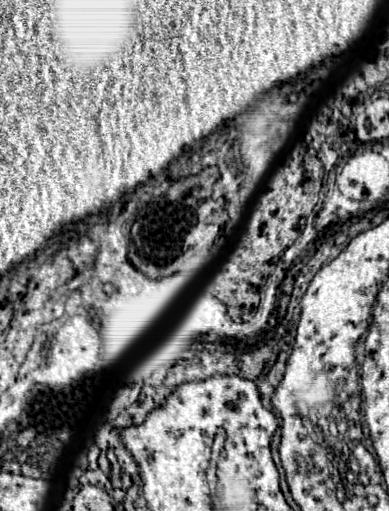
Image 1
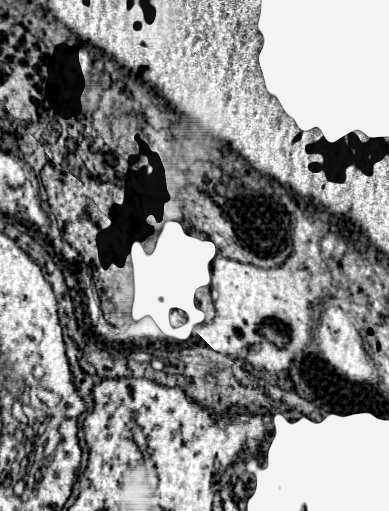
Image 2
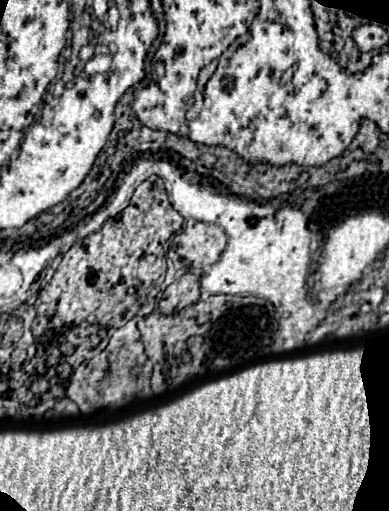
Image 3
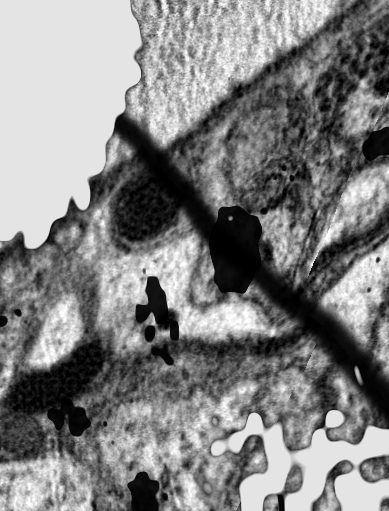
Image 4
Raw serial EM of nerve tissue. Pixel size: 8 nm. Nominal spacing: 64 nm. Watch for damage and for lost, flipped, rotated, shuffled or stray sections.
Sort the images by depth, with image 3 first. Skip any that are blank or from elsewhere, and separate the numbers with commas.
3, 4, 2, 1

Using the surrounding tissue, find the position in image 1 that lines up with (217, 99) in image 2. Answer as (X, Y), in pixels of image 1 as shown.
(196, 101)

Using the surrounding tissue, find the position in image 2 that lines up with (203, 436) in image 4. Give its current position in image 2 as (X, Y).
(181, 426)

